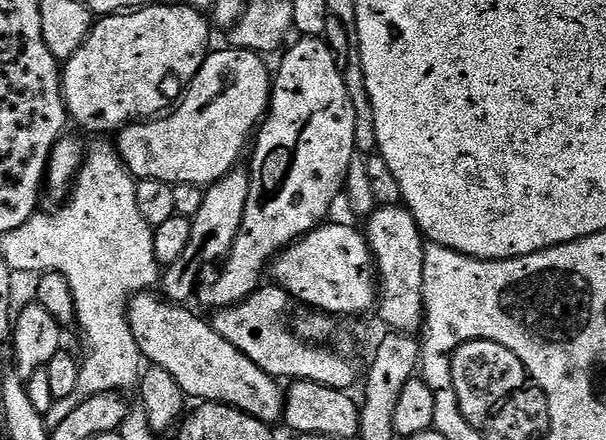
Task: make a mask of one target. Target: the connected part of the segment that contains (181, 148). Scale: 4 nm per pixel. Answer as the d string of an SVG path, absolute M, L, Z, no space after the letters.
M213 49L204 59L202 68L184 91L175 109L161 117L138 122L119 131L117 138L120 139L114 142L114 146L133 178L153 178L173 184L185 182L207 188L215 182L221 182L231 170L237 169L239 162L236 161L243 156L244 149L246 154L268 113L272 78L270 70L264 67L265 59L259 53L225 49Z

